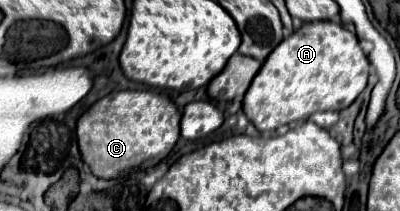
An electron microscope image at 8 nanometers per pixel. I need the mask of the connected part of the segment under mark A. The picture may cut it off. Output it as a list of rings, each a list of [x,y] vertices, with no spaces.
[[[305,22],[299,30],[295,30],[289,38],[285,38],[265,60],[265,64],[259,70],[259,76],[255,76],[253,86],[249,86],[249,92],[243,100],[243,112],[259,132],[265,130],[277,130],[279,126],[285,126],[293,120],[305,120],[311,114],[319,110],[343,110],[347,108],[367,86],[369,76],[369,60],[363,54],[357,36],[335,22]]]

